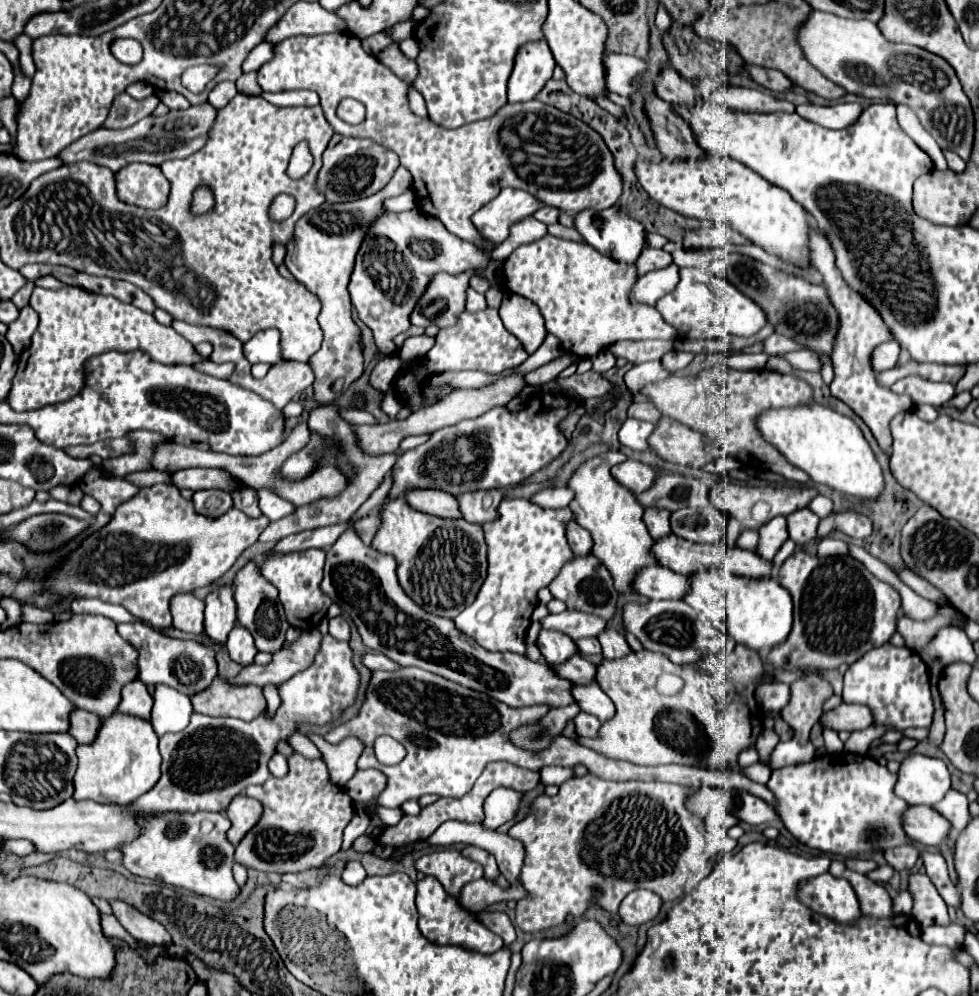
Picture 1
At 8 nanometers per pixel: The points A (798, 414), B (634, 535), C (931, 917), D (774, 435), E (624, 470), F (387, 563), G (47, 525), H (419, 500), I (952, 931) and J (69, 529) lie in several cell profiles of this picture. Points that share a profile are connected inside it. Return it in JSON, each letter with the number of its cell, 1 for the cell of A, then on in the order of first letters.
{"A":1,"B":2,"C":3,"D":1,"E":4,"F":5,"G":6,"H":7,"I":8,"J":6}

